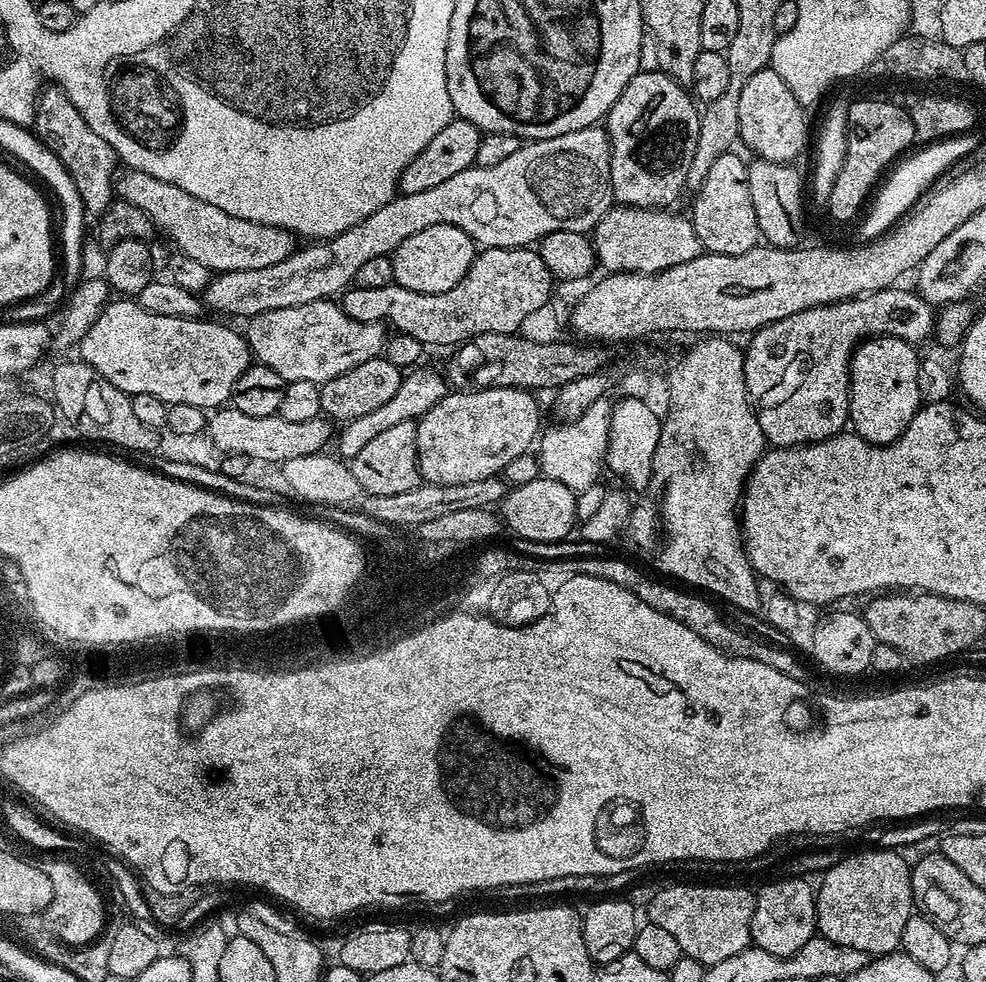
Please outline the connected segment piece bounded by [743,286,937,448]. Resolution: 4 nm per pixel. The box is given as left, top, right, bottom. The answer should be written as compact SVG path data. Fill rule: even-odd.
M893 286L884 288L881 292L870 292L867 296L858 296L850 300L839 300L836 304L824 304L820 308L811 308L810 310L802 310L798 314L790 314L790 318L782 318L778 322L770 322L764 328L759 328L757 332L751 333L752 340L743 349L744 354L744 381L746 382L746 390L748 391L749 401L758 418L758 426L762 426L762 434L765 441L772 448L796 448L800 444L817 444L826 438L836 436L838 433L845 431L849 427L848 419L848 393L850 391L850 365L852 362L852 354L856 350L857 344L873 337L873 336L897 336L902 338L907 344L920 346L927 336L933 335L937 313L934 311L933 305L923 300L919 291L908 288L900 288L901 286Z

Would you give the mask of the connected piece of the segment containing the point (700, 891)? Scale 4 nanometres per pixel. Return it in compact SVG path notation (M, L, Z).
M672 884L669 888L665 886L658 887L654 900L650 902L646 909L647 923L654 926L662 926L666 930L670 930L670 935L678 942L681 953L690 958L694 958L698 962L702 962L705 966L711 966L718 962L726 962L726 958L734 958L734 954L738 954L743 948L752 944L752 915L756 909L756 897L753 889L748 888L723 888L720 884Z

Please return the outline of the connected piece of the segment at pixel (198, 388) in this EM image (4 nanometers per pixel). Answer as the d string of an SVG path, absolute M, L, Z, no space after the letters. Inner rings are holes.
M116 298L104 305L98 318L90 326L78 345L79 359L83 360L106 382L118 386L118 390L134 394L154 394L154 398L162 398L162 402L181 404L182 406L198 406L205 410L216 410L227 405L232 399L232 391L238 378L253 363L252 351L248 349L248 341L232 328L227 328L219 319L178 318L166 314L150 314L135 299Z

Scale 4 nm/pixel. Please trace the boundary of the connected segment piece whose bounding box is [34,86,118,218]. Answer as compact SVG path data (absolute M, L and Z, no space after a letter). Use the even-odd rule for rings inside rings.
M59 86L45 87L37 95L34 131L36 137L48 147L50 154L62 162L70 178L74 178L74 186L78 186L85 213L89 217L99 218L112 205L114 185L118 179L118 157L110 142L86 126L86 118L78 114L74 104L66 98Z

